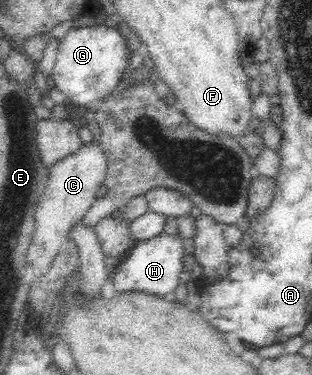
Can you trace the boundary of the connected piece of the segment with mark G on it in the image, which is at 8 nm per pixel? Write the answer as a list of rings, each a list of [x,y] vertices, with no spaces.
[[[105,24],[74,27],[61,39],[56,63],[53,67],[53,80],[62,91],[67,103],[88,107],[96,100],[108,98],[117,86],[122,74],[130,69],[127,63],[131,55],[126,40],[115,27]]]

